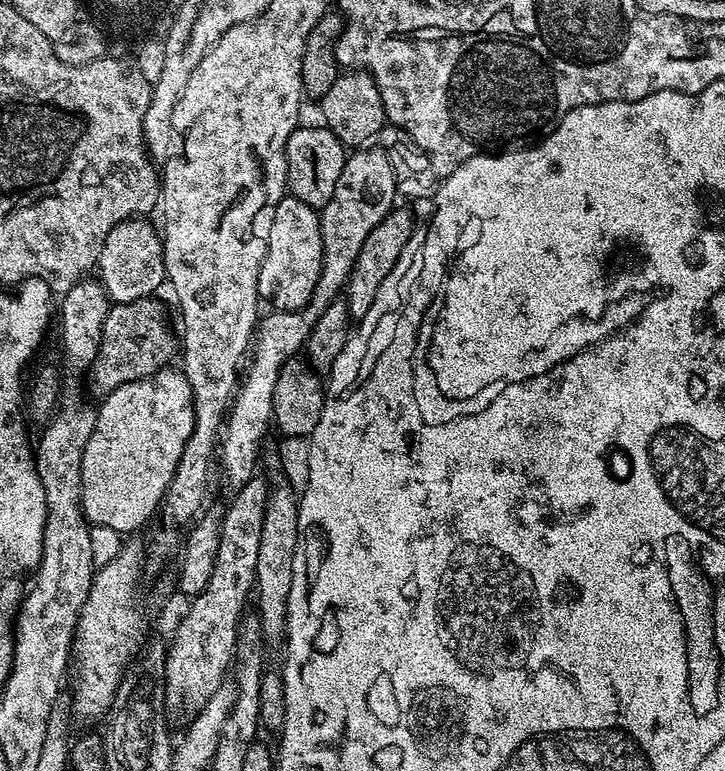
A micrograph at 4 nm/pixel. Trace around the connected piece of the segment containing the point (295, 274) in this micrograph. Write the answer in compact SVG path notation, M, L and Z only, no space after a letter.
M285 194L271 212L272 221L266 231L268 249L258 278L259 299L269 300L271 307L281 312L296 312L310 302L322 270L324 243L320 217L317 209L291 194Z

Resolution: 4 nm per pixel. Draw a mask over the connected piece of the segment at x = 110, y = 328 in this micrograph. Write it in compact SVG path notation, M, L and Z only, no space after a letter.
M147 296L129 304L112 304L106 314L100 349L92 362L90 377L101 388L101 393L107 394L126 382L152 376L171 361L168 359L175 352L177 355L177 337L176 340L172 337L164 308L156 298Z

